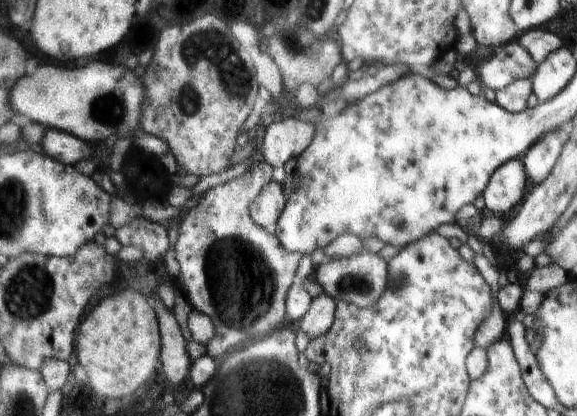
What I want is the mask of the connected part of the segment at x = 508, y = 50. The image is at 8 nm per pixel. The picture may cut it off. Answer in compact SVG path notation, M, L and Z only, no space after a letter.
M518 42L505 43L496 49L492 57L484 58L475 70L483 88L503 90L515 79L532 77L536 63Z

